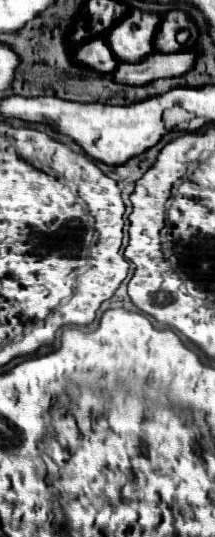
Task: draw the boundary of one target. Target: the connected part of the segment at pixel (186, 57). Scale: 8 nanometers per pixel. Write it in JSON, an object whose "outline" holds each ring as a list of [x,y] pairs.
{"outline":[[[180,51],[180,53],[150,53],[140,63],[118,63],[112,73],[112,79],[118,85],[146,85],[150,81],[162,77],[180,77],[188,69],[192,69],[196,51]]]}

